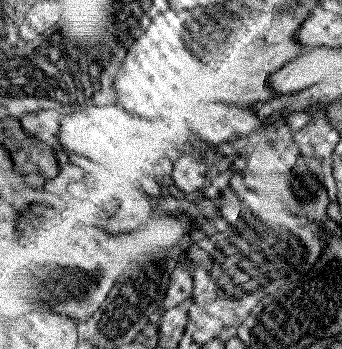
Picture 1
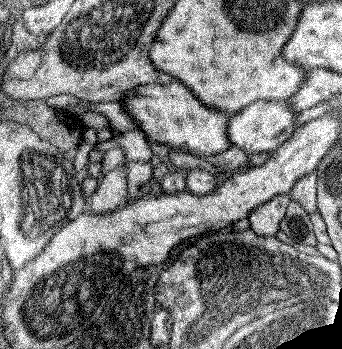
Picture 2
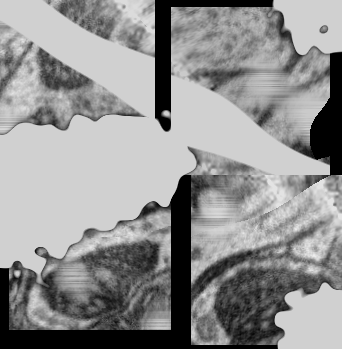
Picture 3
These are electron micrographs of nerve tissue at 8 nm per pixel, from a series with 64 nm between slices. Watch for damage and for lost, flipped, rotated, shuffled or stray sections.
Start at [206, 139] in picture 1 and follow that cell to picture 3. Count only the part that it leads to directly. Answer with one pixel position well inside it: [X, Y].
[243, 97]

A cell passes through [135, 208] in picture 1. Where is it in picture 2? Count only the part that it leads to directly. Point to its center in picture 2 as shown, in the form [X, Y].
[112, 192]

